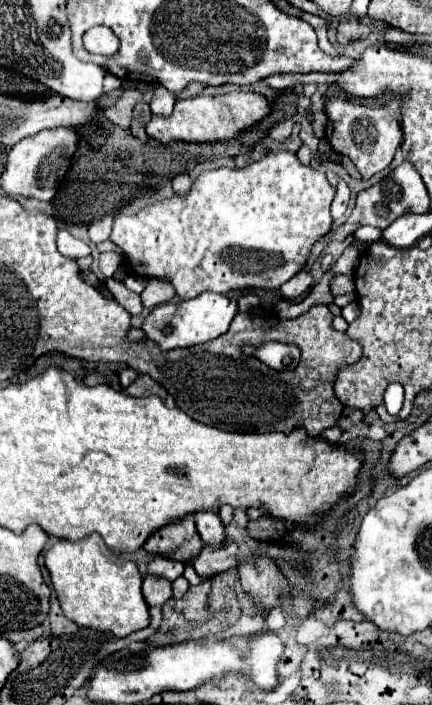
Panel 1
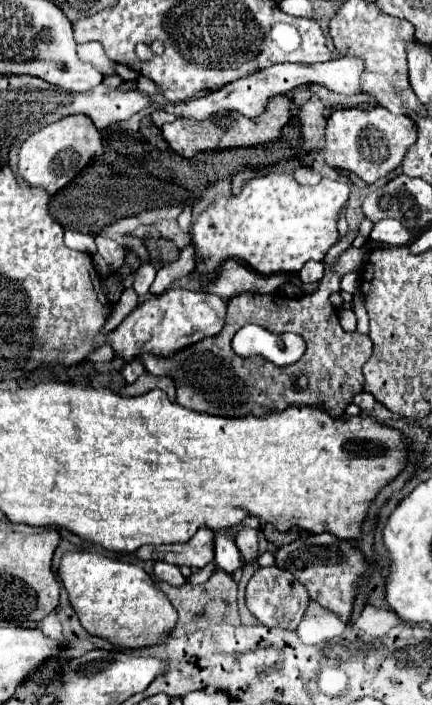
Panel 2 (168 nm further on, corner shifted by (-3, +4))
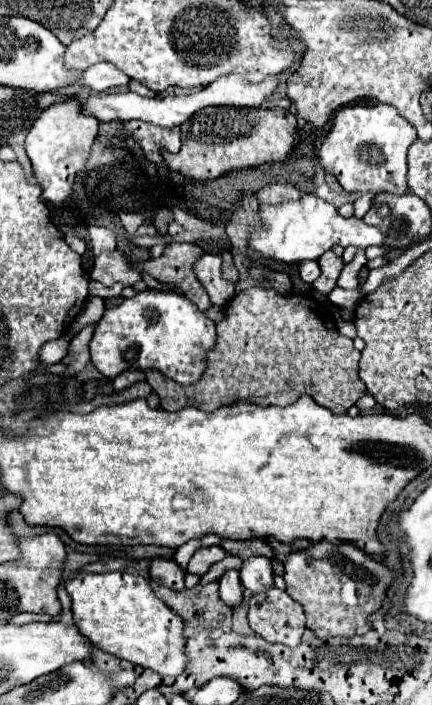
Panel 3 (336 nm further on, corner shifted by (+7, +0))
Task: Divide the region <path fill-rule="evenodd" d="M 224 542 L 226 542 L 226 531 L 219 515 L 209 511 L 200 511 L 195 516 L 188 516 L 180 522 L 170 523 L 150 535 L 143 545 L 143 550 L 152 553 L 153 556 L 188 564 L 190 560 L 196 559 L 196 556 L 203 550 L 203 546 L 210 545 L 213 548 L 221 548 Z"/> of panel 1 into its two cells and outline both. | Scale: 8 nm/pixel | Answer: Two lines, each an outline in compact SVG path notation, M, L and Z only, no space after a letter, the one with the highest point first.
M200 511L194 516L196 529L204 545L221 548L226 542L224 523L219 515L209 511Z
M188 516L150 535L143 545L143 550L153 556L188 564L190 560L196 559L203 546L205 545L197 532L195 518Z

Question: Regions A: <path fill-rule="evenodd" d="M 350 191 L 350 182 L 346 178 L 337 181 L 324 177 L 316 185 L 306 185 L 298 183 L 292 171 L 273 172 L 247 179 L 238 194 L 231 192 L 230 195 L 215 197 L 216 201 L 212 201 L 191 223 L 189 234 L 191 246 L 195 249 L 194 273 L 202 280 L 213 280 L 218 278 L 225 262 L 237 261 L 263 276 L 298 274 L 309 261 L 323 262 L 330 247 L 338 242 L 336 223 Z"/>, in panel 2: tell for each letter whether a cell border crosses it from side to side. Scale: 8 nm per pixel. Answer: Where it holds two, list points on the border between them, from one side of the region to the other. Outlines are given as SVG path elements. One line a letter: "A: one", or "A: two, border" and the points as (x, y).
A: one

